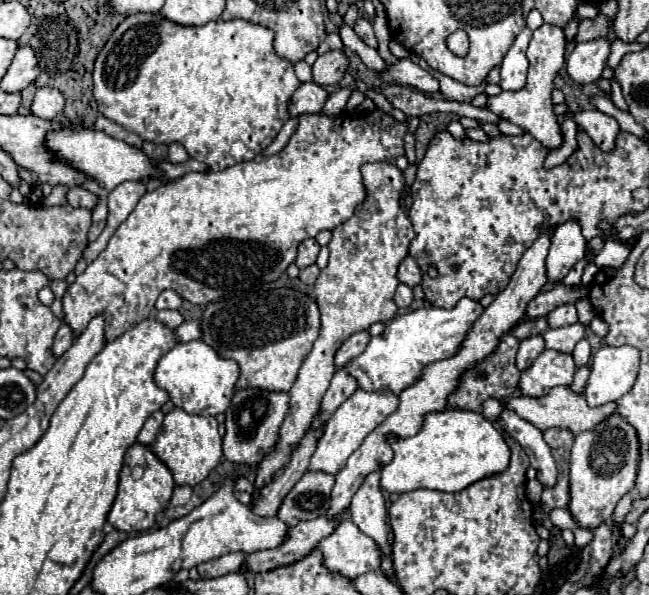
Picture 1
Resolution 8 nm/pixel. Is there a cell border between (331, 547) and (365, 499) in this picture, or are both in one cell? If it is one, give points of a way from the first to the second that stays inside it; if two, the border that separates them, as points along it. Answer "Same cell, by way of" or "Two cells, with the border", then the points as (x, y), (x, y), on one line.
Two cells, with the border (348, 514), (350, 519), (358, 526), (358, 529), (369, 535), (372, 539), (375, 539), (378, 547), (382, 550), (380, 570)

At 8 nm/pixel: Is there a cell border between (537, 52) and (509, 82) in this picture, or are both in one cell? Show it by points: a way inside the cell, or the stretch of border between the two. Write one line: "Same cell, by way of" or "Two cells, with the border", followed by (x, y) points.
Two cells, with the border (503, 90), (520, 91), (526, 85), (529, 67), (526, 51), (533, 32)

